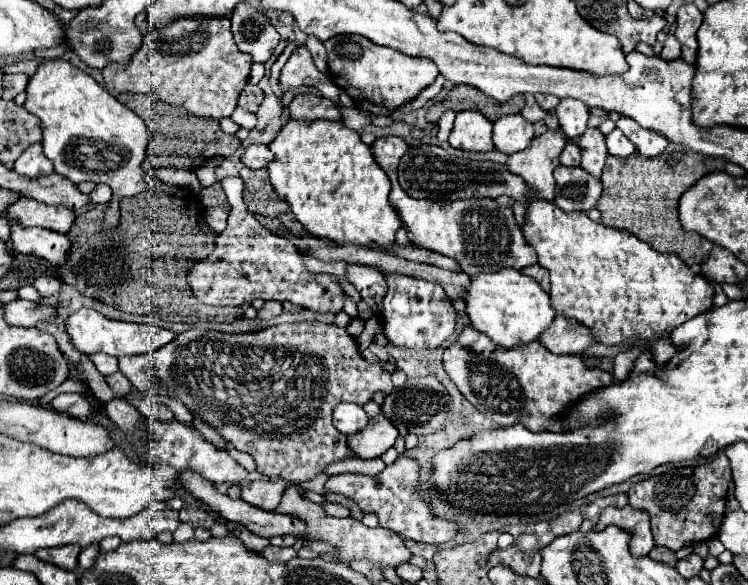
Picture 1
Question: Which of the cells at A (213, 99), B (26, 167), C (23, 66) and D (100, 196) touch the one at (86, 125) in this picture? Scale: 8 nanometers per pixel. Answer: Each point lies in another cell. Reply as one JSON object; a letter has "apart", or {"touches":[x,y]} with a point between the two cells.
{"A":{"touches":[110,90]},"B":{"touches":[47,157]},"C":{"touches":[36,69]},"D":{"touches":[105,183]}}

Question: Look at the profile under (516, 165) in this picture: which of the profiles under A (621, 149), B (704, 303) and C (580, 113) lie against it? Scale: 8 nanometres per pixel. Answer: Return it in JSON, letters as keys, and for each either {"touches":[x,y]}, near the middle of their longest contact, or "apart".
{"A":"apart","B":{"touches":[545,199]},"C":{"touches":[563,132]}}

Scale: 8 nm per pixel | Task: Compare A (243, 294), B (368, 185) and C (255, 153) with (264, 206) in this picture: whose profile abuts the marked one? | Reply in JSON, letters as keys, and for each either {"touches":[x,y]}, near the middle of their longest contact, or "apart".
{"A":{"touches":[243,197]},"B":{"touches":[275,190]},"C":{"touches":[254,169]}}

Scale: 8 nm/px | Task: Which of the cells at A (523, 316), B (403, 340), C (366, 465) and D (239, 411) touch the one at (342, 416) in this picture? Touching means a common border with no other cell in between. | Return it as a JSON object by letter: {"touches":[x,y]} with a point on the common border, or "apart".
{"A":"apart","B":"apart","C":"apart","D":{"touches":[332,413]}}

